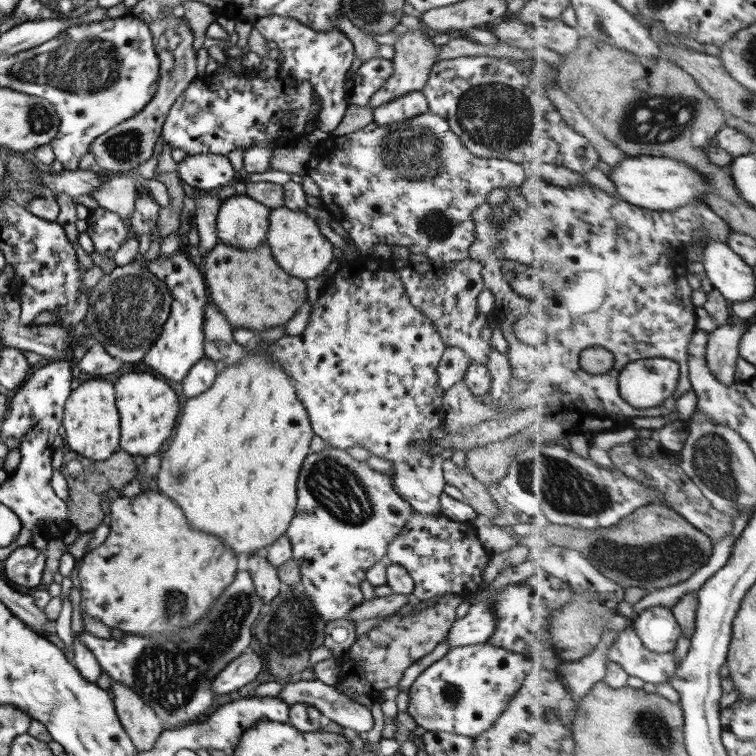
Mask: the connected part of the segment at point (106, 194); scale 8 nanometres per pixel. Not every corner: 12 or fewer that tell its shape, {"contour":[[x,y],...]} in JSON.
{"contour":[[137,170],[109,178],[86,194],[98,206],[119,214],[133,212]]}

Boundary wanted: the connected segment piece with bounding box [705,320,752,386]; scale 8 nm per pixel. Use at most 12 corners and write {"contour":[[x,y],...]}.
{"contour":[[752,320],[710,332],[705,364],[736,383],[740,342]]}

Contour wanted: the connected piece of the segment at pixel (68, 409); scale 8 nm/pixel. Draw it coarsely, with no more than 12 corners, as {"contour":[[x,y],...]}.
{"contour":[[95,377],[63,405],[64,449],[93,461],[119,449],[111,382]]}

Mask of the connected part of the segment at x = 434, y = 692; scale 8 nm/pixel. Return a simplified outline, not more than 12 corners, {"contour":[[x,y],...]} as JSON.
{"contour":[[487,642],[415,678],[425,731],[477,737],[543,663]]}

